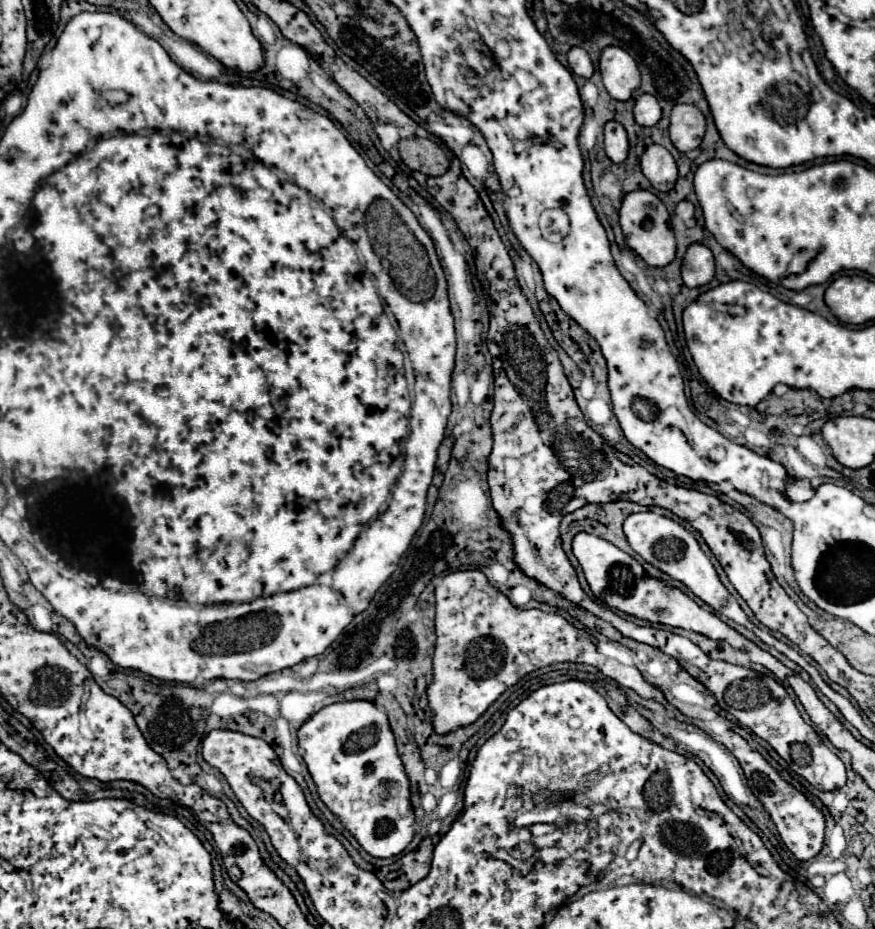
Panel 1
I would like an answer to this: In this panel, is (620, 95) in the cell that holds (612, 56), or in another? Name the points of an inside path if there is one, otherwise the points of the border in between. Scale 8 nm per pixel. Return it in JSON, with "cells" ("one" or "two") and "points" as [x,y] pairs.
{"cells":"one","points":[[614,75]]}

